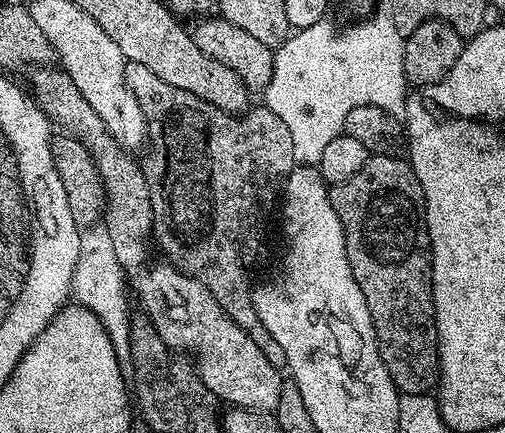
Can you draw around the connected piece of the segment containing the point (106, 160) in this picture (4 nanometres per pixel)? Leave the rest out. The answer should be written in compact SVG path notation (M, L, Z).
M38 67L33 70L34 73L34 89L32 88L32 96L38 102L38 106L42 108L43 113L50 118L55 126L63 125L65 132L71 137L75 137L79 143L92 155L92 159L96 163L96 171L100 171L100 179L104 183L104 191L106 192L106 212L104 214L104 224L108 235L112 239L112 248L116 250L116 259L120 259L120 267L123 274L127 278L132 279L132 287L138 291L138 301L142 304L144 312L150 316L149 324L152 326L154 332L162 340L169 350L186 351L194 355L194 365L198 368L196 371L197 380L202 382L202 385L208 391L212 391L212 395L218 398L219 402L225 403L227 406L235 409L251 409L252 411L260 411L261 413L273 413L276 403L280 403L280 391L282 390L282 382L284 380L283 374L280 375L279 366L268 363L268 355L264 355L264 351L260 351L260 347L256 347L256 343L243 331L234 320L226 314L220 307L218 300L214 298L210 289L204 287L201 283L195 280L194 277L187 276L181 269L176 268L171 263L161 263L162 265L146 265L146 260L150 257L150 249L152 253L152 234L154 231L154 216L152 215L152 199L150 198L150 188L148 187L148 179L146 178L146 170L141 164L138 165L133 161L131 154L127 150L122 149L116 143L116 139L112 139L112 135L108 131L108 127L104 127L104 119L100 119L100 115L96 115L96 111L92 111L91 105L88 104L88 99L84 99L84 95L80 95L80 91L76 91L76 83L72 83L72 79L66 73L63 73L58 67Z

